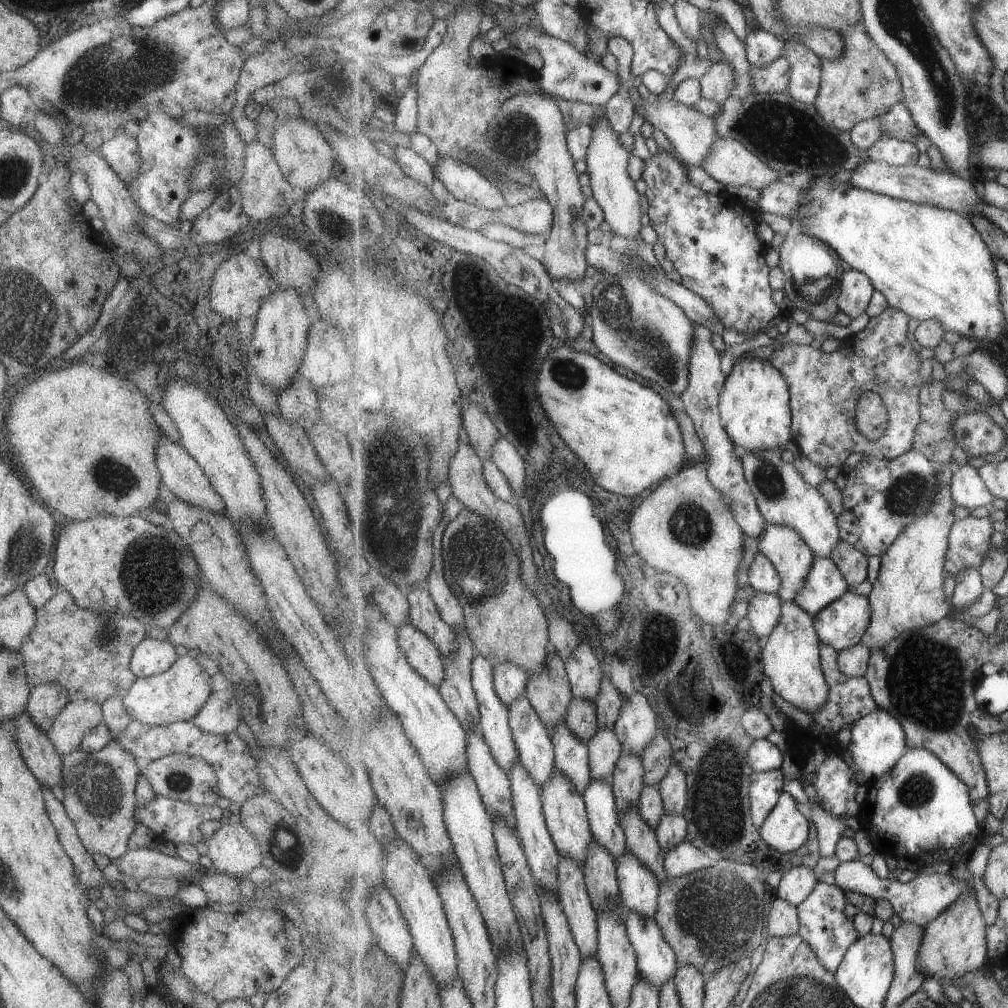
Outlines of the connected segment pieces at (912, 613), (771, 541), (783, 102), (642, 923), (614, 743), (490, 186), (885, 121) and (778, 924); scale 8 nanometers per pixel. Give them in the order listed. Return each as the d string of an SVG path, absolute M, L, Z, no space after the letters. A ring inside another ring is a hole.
M937 463L937 466L940 470L939 492L929 512L923 518L915 520L911 526L907 526L897 538L897 542L893 542L892 548L881 557L879 574L869 595L873 616L869 630L860 642L871 651L885 648L905 630L925 628L939 622L953 611L952 602L945 601L943 578L946 576L945 558L949 552L949 534L953 530L953 524L958 521L953 516L957 504L953 500L950 486L953 474L953 470L949 470L951 465Z
M769 524L759 536L760 551L773 562L781 574L779 596L784 602L793 602L797 594L807 584L809 570L816 555L801 538L801 534L791 526Z
M789 93L751 94L745 100L731 97L711 118L717 122L719 137L739 140L782 174L806 172L810 177L839 177L854 173L863 160L870 159L866 151L855 146L851 131L841 132L829 126L815 104L805 104Z
M626 912L628 935L637 951L640 975L647 984L661 990L679 970L676 950L665 940L663 928L656 918L639 912Z
M614 728L598 729L588 747L590 748L592 779L609 782L607 778L613 774L622 753L621 742L617 738L616 730Z
M438 156L433 165L436 178L448 189L451 197L482 209L507 206L503 192L476 168L449 156Z
M899 102L899 104L891 106L885 114L881 114L876 120L879 122L881 132L885 136L897 138L897 140L915 143L919 140L919 136L924 134L919 130L919 126L915 124L911 110L907 108L905 102Z
M777 897L769 904L770 921L769 932L771 936L783 938L795 936L799 932L799 916L797 906L787 900Z

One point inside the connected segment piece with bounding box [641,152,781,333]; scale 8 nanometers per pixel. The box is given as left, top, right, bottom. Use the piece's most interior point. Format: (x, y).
(711, 239)

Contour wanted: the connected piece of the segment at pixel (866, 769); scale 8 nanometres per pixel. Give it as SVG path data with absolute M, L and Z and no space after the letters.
M877 708L853 725L847 752L852 755L852 759L867 785L872 781L879 780L889 772L905 756L908 749L907 736L901 722L889 710Z

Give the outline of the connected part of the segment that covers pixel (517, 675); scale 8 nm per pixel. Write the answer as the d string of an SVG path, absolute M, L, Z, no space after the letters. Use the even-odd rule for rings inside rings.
M500 662L494 665L495 692L505 702L505 706L511 706L521 698L521 694L526 694L529 674L523 666L513 662Z

